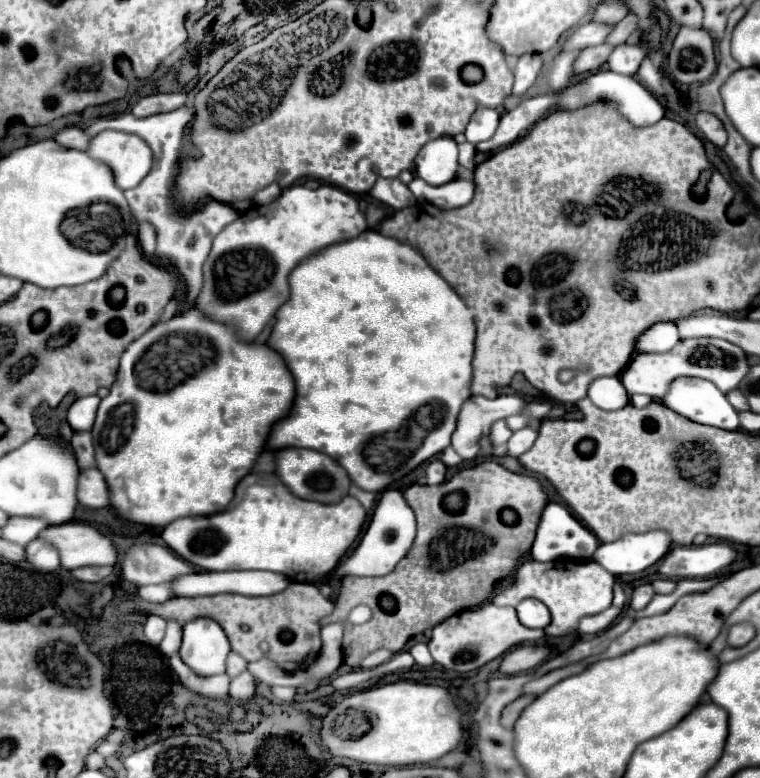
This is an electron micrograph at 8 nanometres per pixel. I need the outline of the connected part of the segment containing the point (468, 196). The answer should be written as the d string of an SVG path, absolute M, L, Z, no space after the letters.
M414 178L408 188L412 190L418 201L427 202L440 209L455 209L466 206L474 196L474 182L472 180L452 180L442 186L430 186L422 178Z

